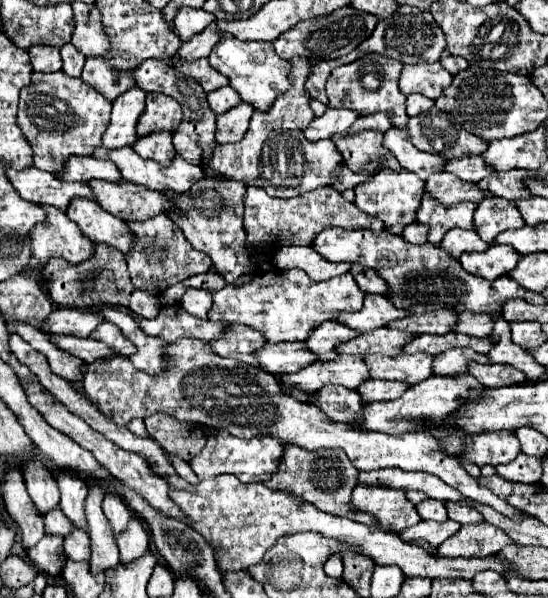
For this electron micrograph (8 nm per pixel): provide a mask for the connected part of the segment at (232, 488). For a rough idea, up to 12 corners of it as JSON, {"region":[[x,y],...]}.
{"region":[[234,475],[170,499],[220,547],[222,573],[262,561],[278,537],[318,531],[408,577],[502,571],[494,557],[418,545]]}

